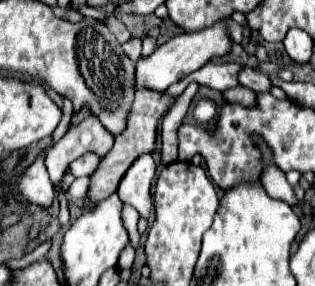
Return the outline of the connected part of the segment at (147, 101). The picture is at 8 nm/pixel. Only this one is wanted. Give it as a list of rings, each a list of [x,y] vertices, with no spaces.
[[[138,89],[136,91],[134,107],[132,107],[132,113],[128,117],[128,125],[126,125],[124,133],[120,133],[114,139],[112,151],[100,161],[98,171],[90,177],[90,193],[86,197],[88,201],[102,201],[104,197],[110,197],[112,193],[116,193],[118,183],[120,183],[120,177],[124,177],[124,173],[130,169],[132,161],[136,161],[136,157],[140,157],[140,153],[154,153],[156,151],[158,123],[170,111],[170,107],[174,103],[176,103],[176,97],[170,97],[166,93],[148,91],[148,89]]]

